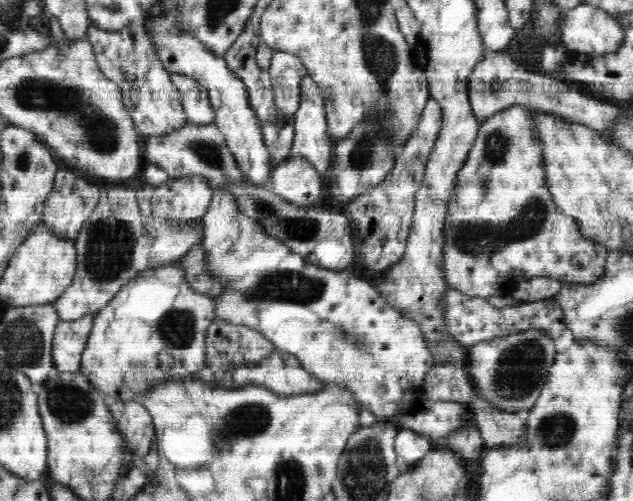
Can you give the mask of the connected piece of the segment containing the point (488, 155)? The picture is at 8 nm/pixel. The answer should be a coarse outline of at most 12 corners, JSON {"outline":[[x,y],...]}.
{"outline":[[536,112],[480,123],[443,275],[469,297],[591,284],[609,250],[547,185]]}

